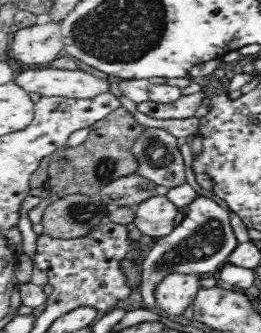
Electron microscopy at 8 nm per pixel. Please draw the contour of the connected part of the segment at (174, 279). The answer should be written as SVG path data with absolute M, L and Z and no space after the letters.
M171 272L154 287L155 304L170 314L180 314L196 298L200 290L198 273Z

